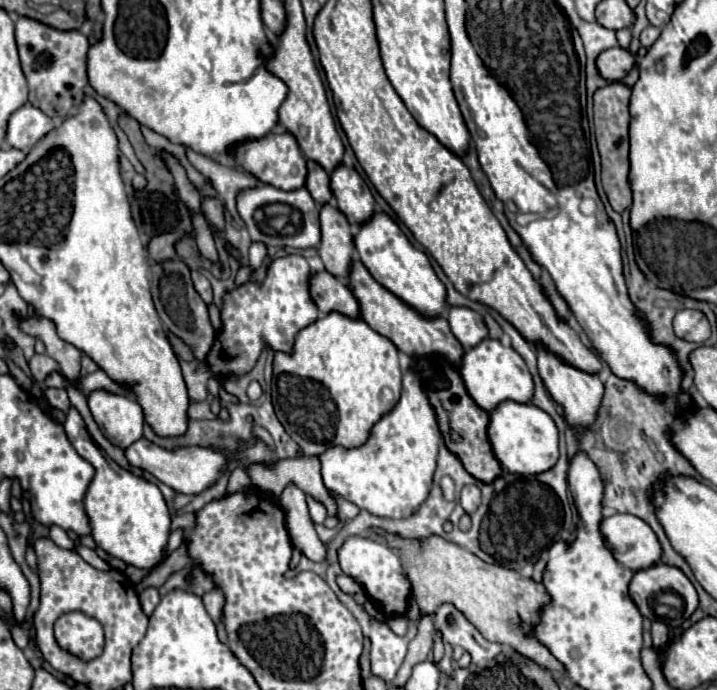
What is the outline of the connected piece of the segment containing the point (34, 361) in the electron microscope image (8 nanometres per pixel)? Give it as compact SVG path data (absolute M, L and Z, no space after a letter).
M35 354L31 360L29 360L29 370L31 370L31 376L33 380L43 386L45 384L45 378L51 374L51 372L59 372L61 374L61 368L59 364L49 358L47 354Z

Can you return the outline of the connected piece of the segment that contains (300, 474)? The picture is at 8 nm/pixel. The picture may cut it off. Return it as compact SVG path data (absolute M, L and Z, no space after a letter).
M317 456L277 460L269 468L255 464L247 470L247 474L257 488L261 488L263 492L269 492L273 496L279 496L289 482L295 482L305 494L321 500L329 514L331 512L337 514L337 504L329 496L323 480L321 480L321 462Z

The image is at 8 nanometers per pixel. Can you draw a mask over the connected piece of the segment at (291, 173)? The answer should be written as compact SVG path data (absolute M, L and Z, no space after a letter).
M269 134L263 140L251 140L247 144L241 144L233 150L233 156L261 182L271 184L279 190L299 190L305 186L307 180L307 160L295 140L293 134Z

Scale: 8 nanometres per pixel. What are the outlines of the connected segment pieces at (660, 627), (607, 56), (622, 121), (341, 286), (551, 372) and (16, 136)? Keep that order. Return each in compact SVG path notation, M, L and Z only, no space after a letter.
M653 622L651 636L653 636L653 646L663 648L667 644L667 640L669 640L669 628L663 622Z
M613 46L597 58L597 68L601 76L607 80L621 80L635 66L635 62L637 62L637 56L633 52L621 46Z
M609 82L599 88L593 96L593 112L595 112L595 136L601 154L603 166L603 190L609 198L609 204L615 212L623 212L631 206L631 186L629 186L629 98L631 88L623 82Z
M329 272L313 274L311 278L311 296L319 306L321 314L339 312L349 318L361 318L359 302L353 296L351 288Z
M537 346L537 358L539 358L539 376L545 384L545 390L563 408L567 424L573 428L591 428L597 420L599 406L603 400L603 384L599 376L587 376L587 372L579 372L563 364L555 354L547 352L543 346Z
M25 104L9 118L7 142L17 150L31 150L39 138L43 138L53 128L53 120L45 116L39 108Z

